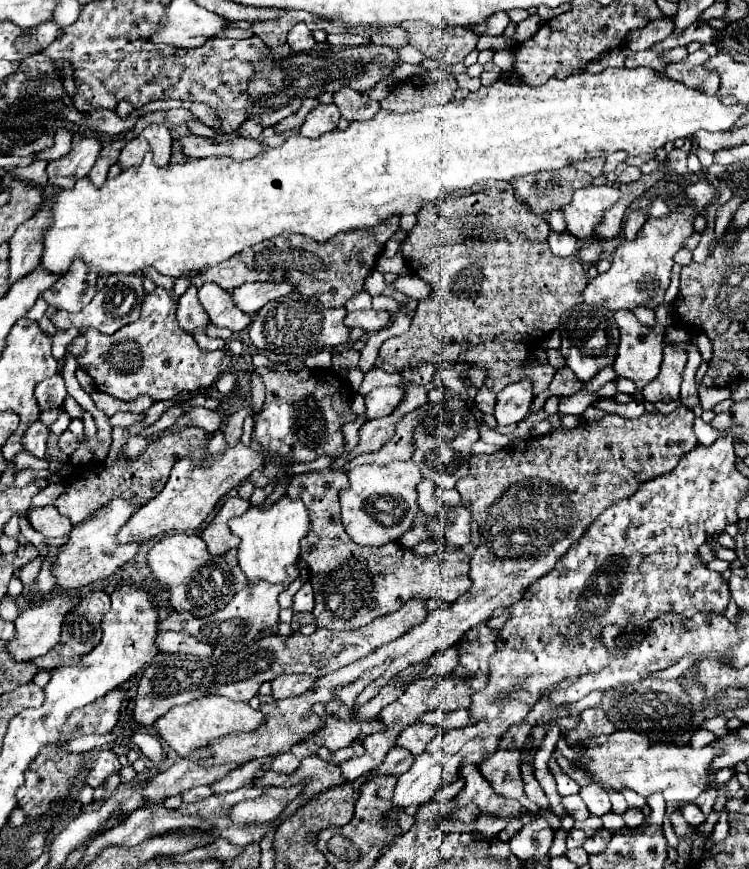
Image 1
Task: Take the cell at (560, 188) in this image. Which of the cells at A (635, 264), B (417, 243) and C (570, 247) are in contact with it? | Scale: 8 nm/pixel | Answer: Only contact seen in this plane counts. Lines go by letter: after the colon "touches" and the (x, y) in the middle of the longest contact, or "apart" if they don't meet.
A: apart
B: touches (518, 198)
C: apart

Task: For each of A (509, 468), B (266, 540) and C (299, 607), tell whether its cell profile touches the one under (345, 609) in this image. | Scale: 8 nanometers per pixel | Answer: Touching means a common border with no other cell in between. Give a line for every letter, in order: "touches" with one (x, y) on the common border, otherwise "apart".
A: touches (462, 594)
B: touches (308, 528)
C: touches (313, 595)

